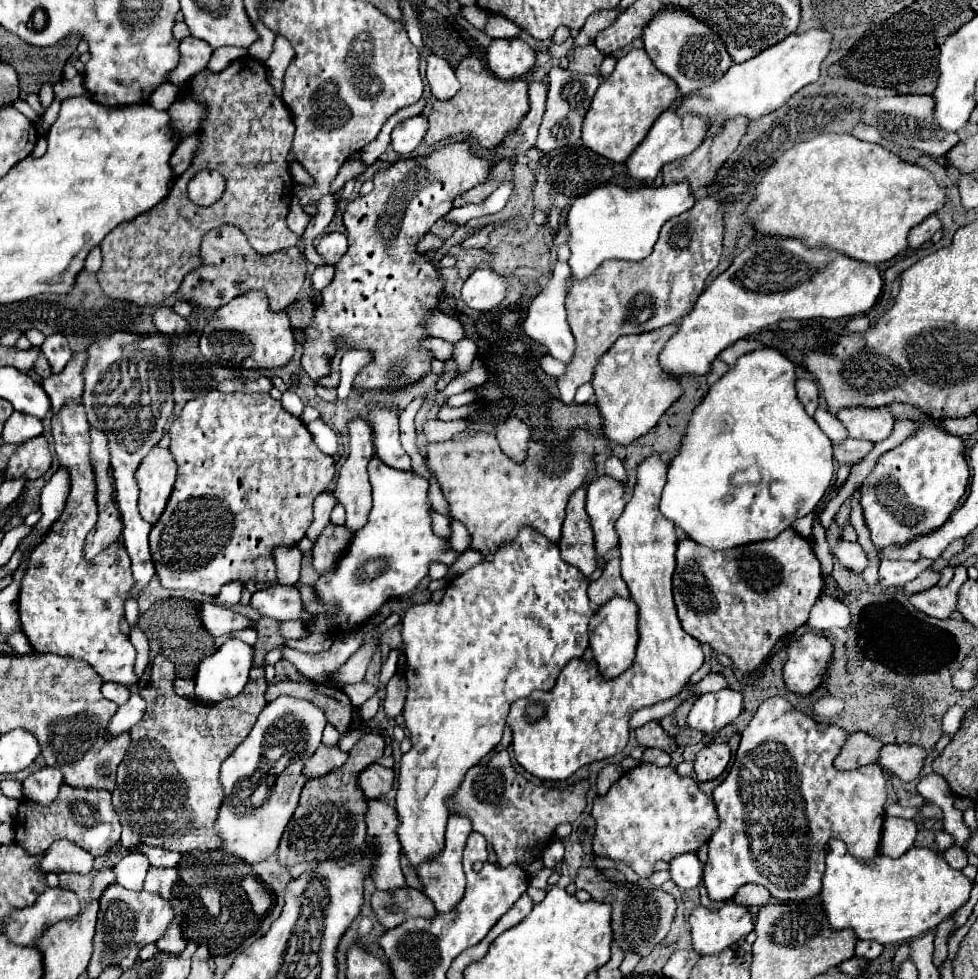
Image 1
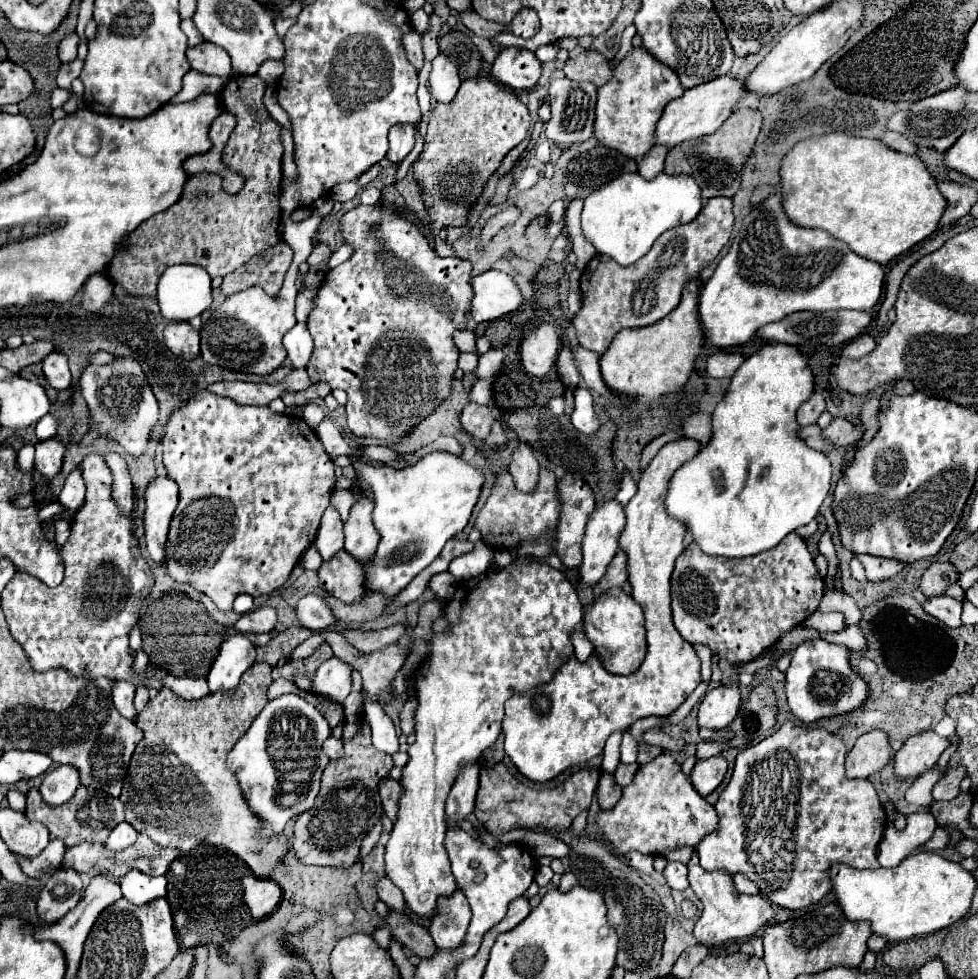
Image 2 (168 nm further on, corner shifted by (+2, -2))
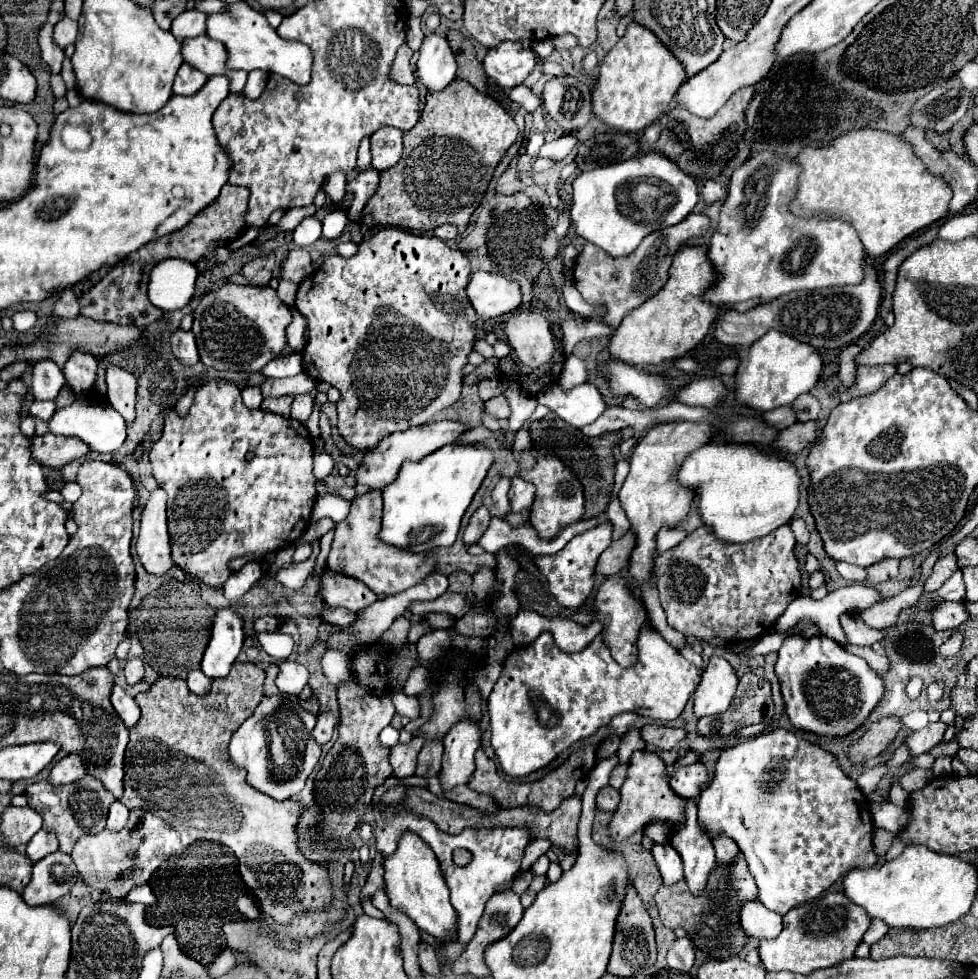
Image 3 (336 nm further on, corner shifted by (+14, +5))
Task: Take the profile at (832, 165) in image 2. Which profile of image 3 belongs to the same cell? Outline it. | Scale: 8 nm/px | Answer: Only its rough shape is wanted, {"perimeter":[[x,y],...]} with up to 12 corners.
{"perimeter":[[901,134],[805,148],[801,218],[849,220],[869,258],[953,196]]}

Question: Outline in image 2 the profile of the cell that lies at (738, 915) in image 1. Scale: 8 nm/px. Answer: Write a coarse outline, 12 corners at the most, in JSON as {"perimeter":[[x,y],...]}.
{"perimeter":[[695,855],[689,883],[703,903],[693,935],[701,945],[757,935],[771,903],[741,895],[725,871]]}

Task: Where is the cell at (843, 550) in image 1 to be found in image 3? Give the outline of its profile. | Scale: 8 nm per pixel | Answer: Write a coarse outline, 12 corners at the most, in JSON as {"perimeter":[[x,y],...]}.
{"perimeter":[[847,562],[837,564],[837,572],[849,582],[863,582],[867,570]]}

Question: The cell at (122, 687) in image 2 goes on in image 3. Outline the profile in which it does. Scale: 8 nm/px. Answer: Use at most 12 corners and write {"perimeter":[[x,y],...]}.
{"perimeter":[[121,686],[111,704],[127,728],[139,722],[139,706]]}

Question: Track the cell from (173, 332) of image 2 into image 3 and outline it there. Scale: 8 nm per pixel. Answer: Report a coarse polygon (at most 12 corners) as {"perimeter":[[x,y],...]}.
{"perimeter":[[177,330],[171,336],[175,358],[193,366],[199,352],[193,332]]}

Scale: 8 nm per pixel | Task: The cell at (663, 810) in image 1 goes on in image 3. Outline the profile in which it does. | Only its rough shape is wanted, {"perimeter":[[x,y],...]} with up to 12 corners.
{"perimeter":[[629,760],[611,838],[651,820],[679,824],[687,800],[671,792],[663,760]]}

